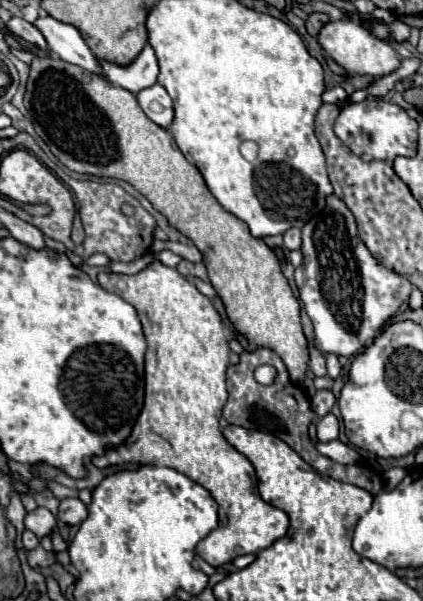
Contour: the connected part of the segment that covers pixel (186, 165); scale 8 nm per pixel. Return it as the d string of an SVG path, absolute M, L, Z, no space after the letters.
M35 56L31 62L23 104L31 114L37 134L43 138L51 154L65 168L77 174L91 174L99 178L117 178L129 182L153 204L155 210L159 210L169 220L169 226L179 230L199 248L199 252L207 258L209 282L223 300L229 322L257 348L273 350L283 360L289 372L289 380L293 384L301 384L309 362L307 340L301 330L299 302L287 278L281 272L277 256L261 238L251 236L243 220L221 208L221 204L213 198L213 194L205 186L205 180L199 174L199 170L191 162L187 162L187 158L177 148L173 136L143 114L143 110L137 104L137 98L131 92L113 86L109 80L101 76L81 70L79 66L73 66L69 62L51 56L43 58Z

